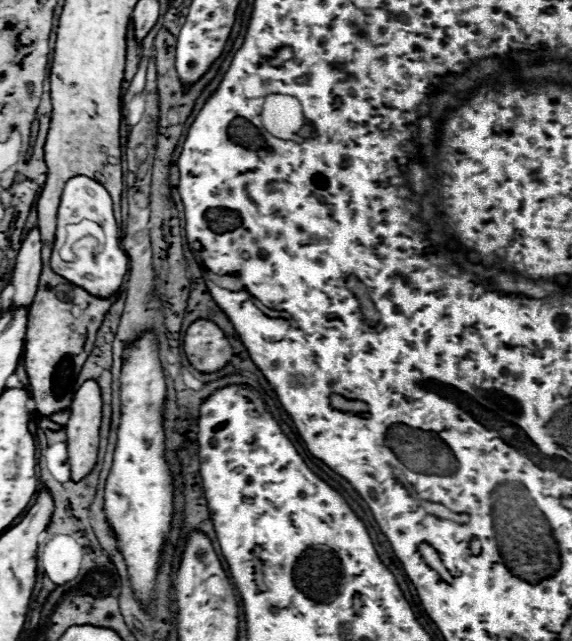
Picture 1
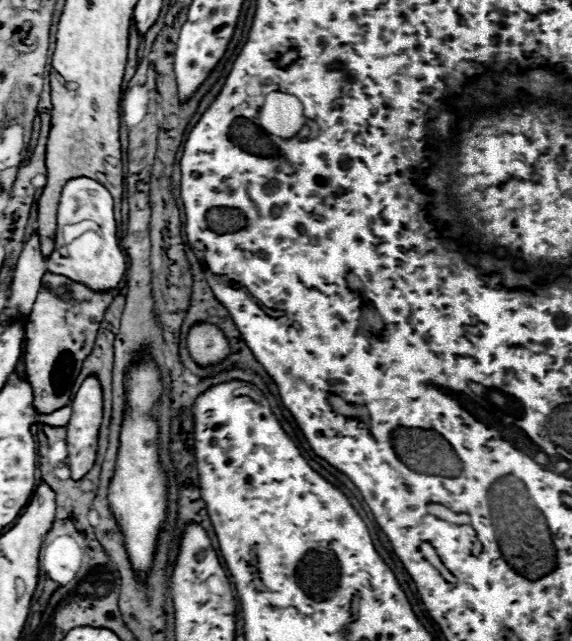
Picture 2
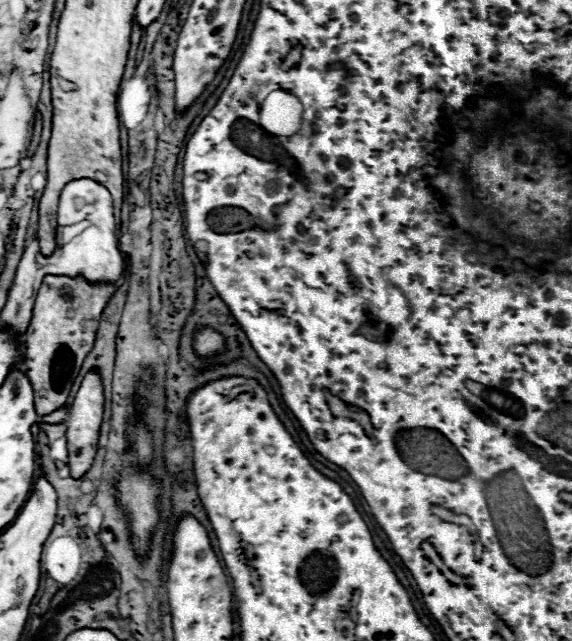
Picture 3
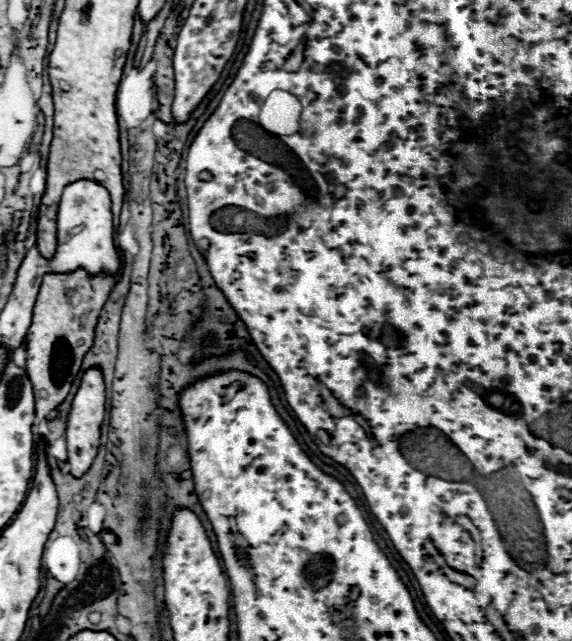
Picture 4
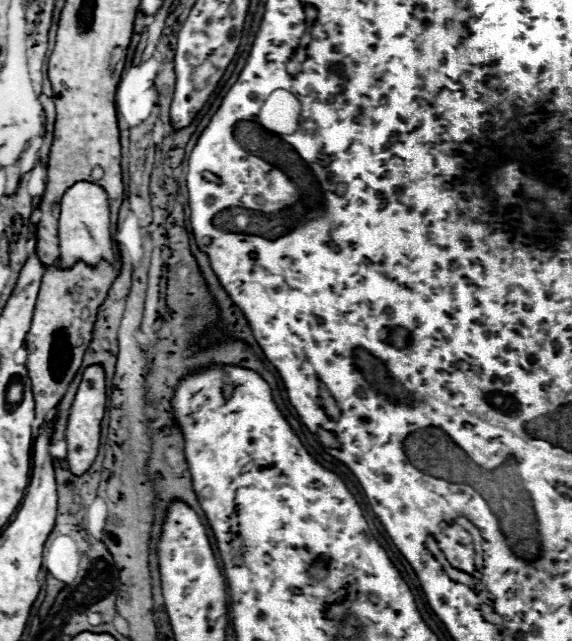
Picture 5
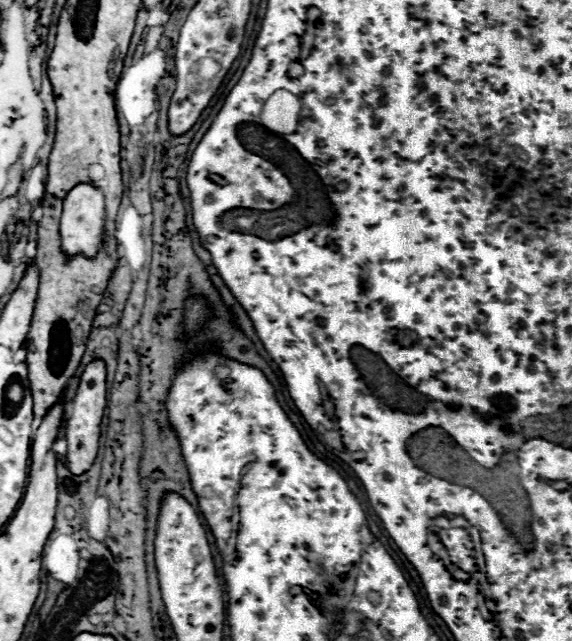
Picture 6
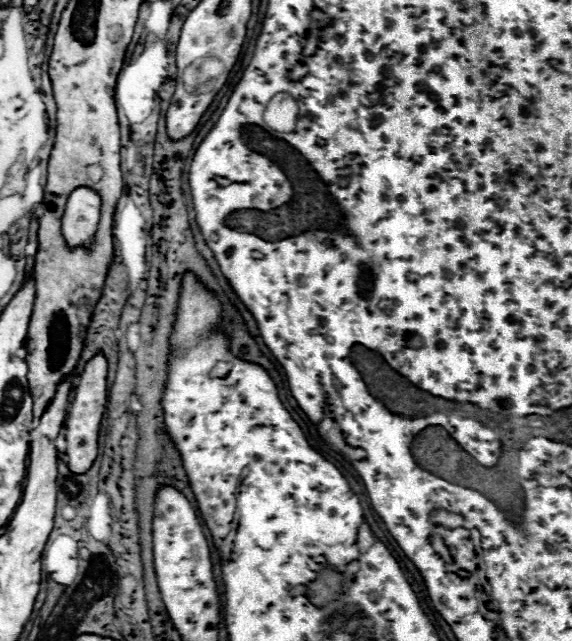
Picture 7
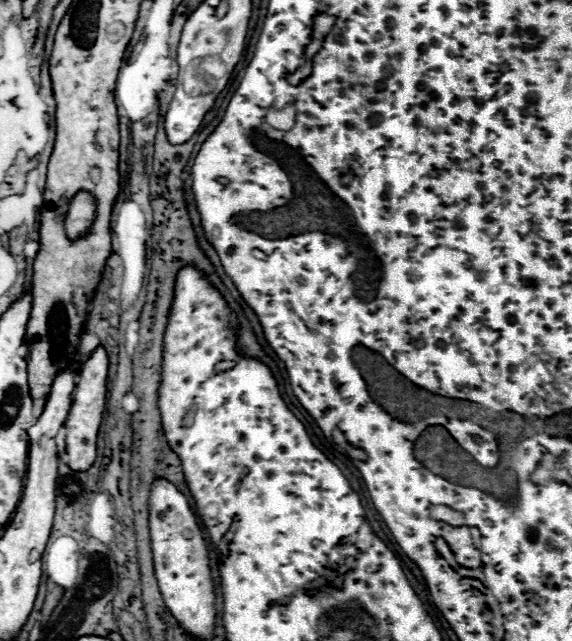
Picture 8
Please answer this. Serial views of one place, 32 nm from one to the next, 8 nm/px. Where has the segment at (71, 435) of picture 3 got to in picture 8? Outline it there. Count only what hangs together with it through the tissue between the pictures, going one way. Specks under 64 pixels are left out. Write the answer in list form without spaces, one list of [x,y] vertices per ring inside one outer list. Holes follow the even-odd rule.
[[[96,348],[94,354],[82,366],[78,384],[72,394],[74,402],[72,402],[68,418],[64,422],[68,466],[74,472],[86,472],[92,466],[92,462],[96,460],[96,438],[98,438],[98,428],[102,422],[102,412],[106,406],[106,376],[108,376],[108,356],[106,356],[104,348]]]

